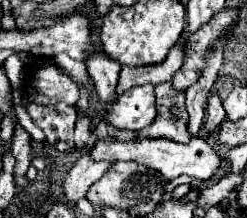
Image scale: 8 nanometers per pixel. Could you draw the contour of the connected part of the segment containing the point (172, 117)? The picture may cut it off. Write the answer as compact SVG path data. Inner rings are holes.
M171 82L157 84L155 94L157 94L157 118L141 132L141 136L189 142L187 134L189 116L185 110L185 94L175 92Z

